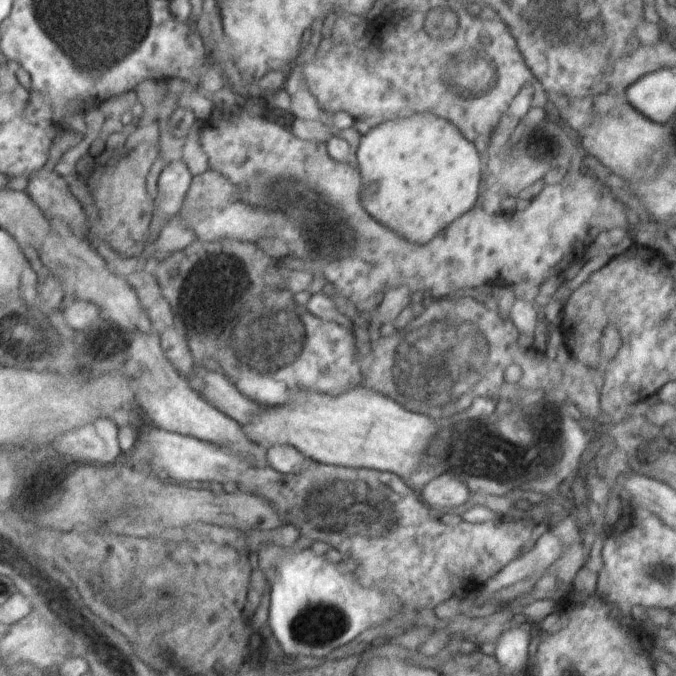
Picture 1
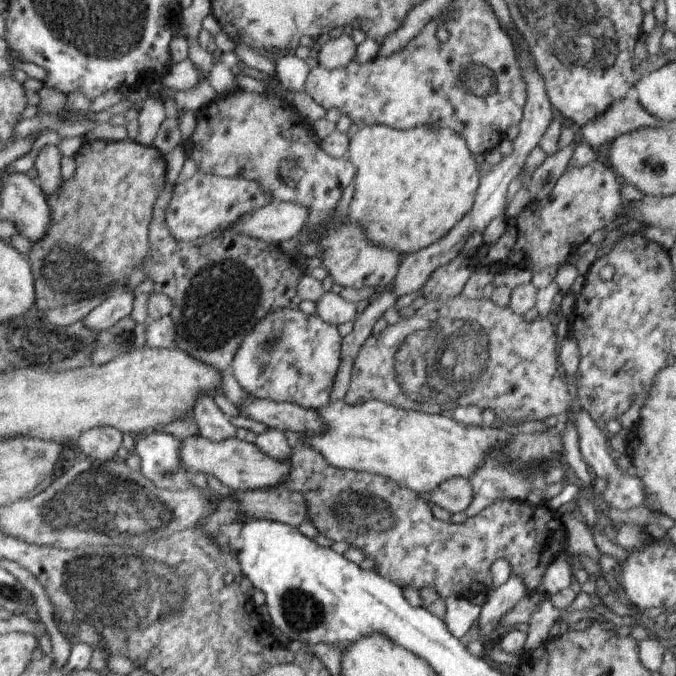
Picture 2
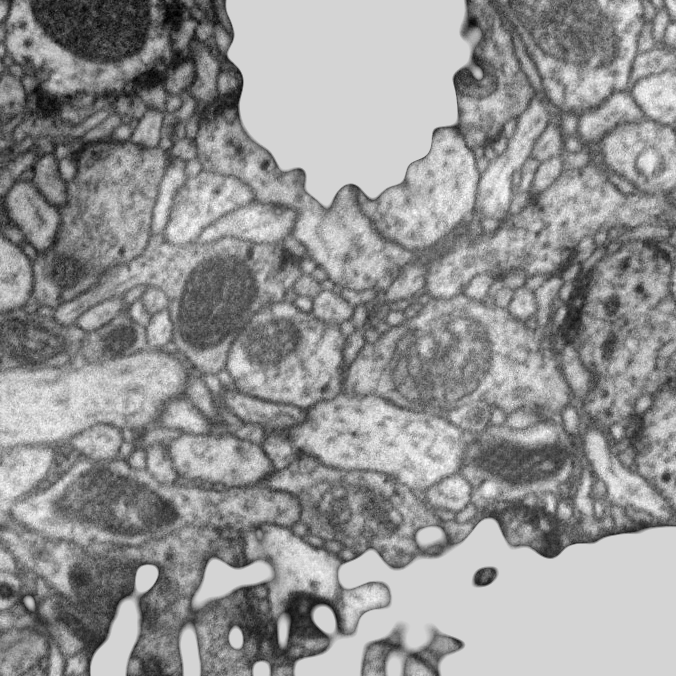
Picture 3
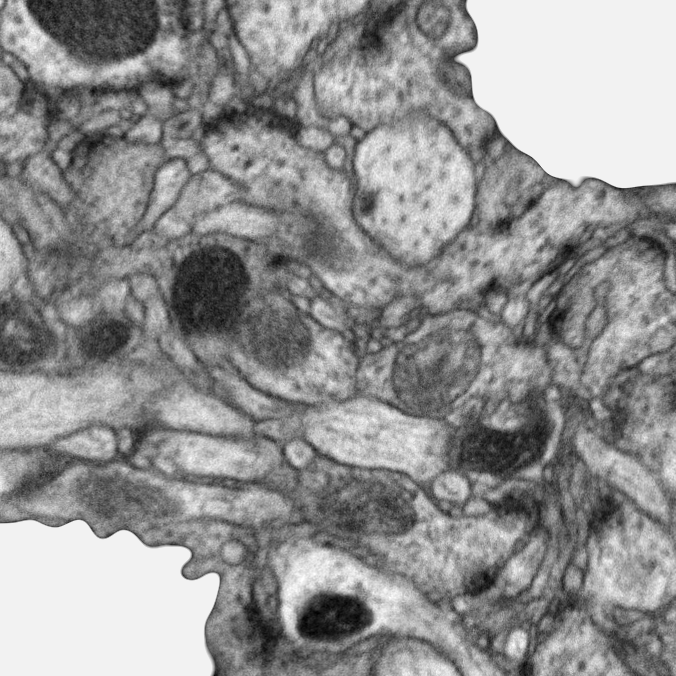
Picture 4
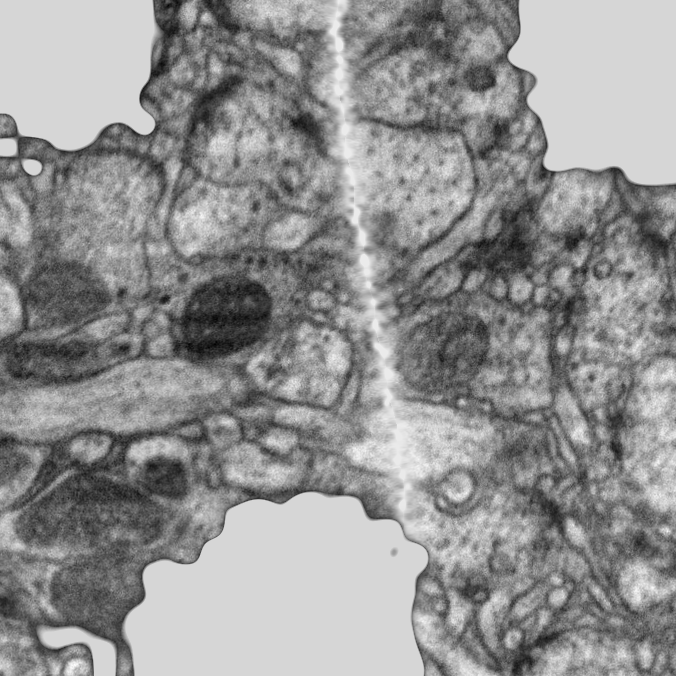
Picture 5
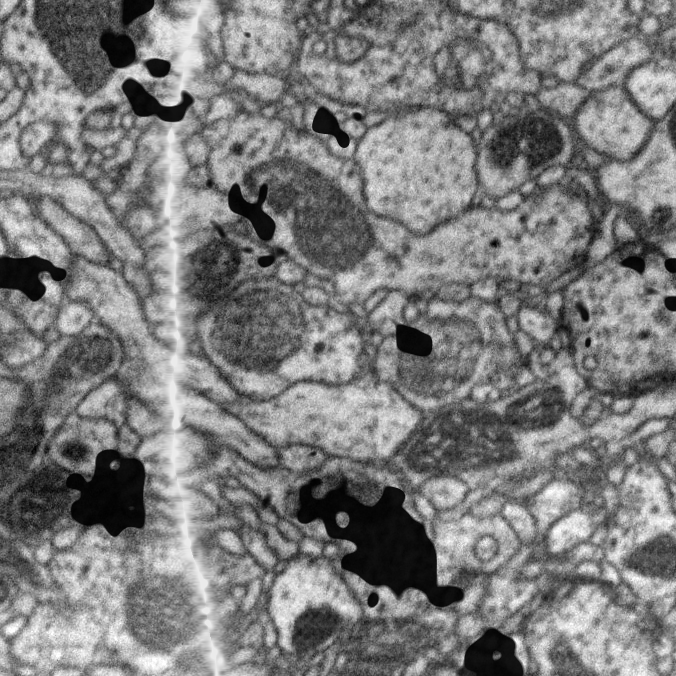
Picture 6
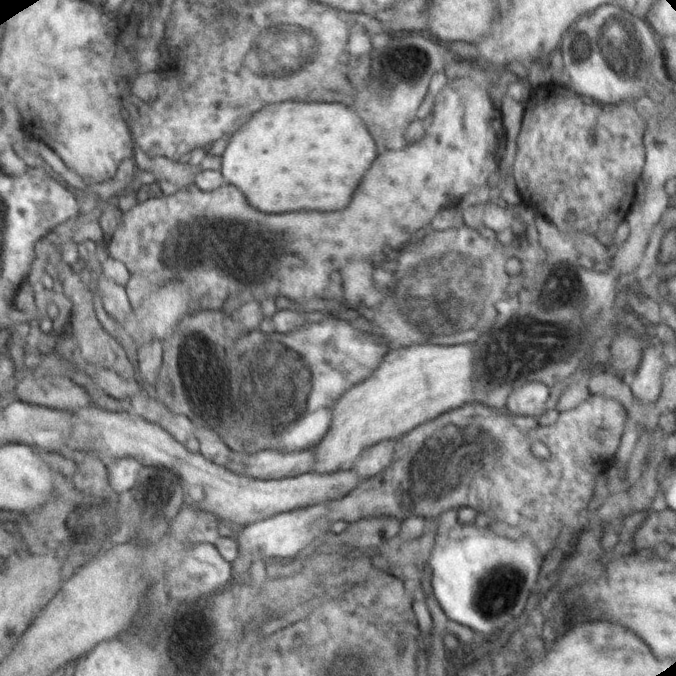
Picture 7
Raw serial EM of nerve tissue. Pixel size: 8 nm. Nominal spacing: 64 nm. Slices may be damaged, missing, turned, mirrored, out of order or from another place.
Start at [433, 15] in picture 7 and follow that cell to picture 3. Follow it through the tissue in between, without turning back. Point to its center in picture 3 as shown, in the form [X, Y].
[621, 146]

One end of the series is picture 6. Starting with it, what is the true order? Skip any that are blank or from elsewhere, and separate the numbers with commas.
6, 7, 1, 4, 3, 2, 5

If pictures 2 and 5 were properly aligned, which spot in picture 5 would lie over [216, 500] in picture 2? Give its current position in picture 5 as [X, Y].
[218, 505]

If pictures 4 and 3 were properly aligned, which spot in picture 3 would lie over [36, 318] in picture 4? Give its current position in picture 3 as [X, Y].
[45, 323]

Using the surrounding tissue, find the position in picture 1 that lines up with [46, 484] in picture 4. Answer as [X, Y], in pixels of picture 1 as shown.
[52, 487]

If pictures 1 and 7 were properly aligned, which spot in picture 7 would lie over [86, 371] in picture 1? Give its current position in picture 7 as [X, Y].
[161, 517]

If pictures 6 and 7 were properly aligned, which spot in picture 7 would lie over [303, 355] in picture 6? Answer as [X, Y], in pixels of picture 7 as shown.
[320, 377]

